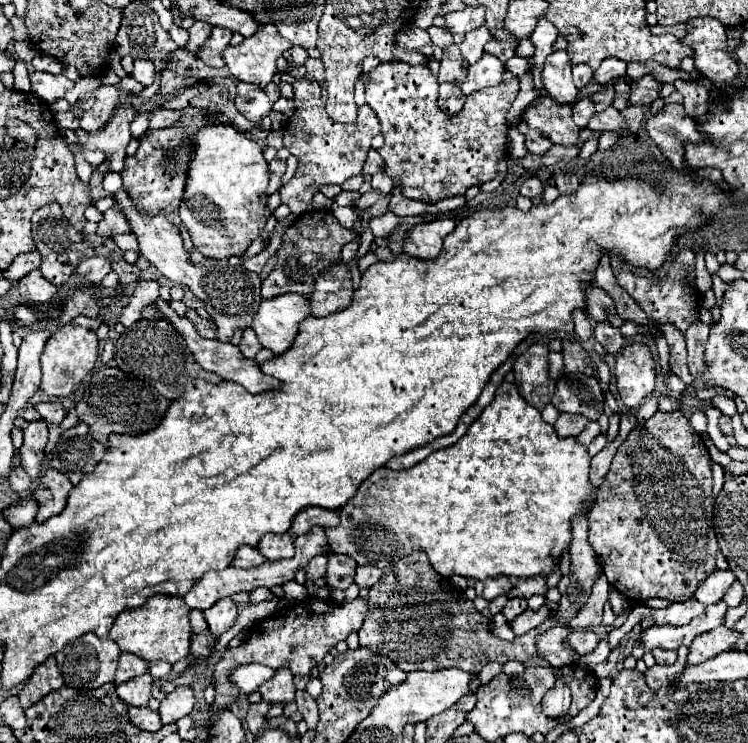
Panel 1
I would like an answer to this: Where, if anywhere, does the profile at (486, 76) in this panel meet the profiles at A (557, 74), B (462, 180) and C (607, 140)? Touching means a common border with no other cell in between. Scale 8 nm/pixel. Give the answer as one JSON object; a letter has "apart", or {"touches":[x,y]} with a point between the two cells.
{"A":"apart","B":{"touches":[490,86]},"C":"apart"}

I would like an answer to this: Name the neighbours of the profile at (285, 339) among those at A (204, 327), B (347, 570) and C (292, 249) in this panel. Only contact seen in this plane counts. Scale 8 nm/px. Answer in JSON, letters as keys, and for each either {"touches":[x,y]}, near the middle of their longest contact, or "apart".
{"A":"apart","B":"apart","C":{"touches":[287,293]}}

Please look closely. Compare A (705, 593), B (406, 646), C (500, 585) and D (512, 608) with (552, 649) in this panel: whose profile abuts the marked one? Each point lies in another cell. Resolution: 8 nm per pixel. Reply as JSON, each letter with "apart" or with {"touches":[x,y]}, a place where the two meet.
{"A":"apart","B":{"touches":[543,633]},"C":"apart","D":"apart"}

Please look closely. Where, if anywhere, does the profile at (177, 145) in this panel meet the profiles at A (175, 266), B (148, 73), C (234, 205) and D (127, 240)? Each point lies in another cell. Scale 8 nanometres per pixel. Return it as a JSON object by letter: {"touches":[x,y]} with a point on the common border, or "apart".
{"A":{"touches":[138,210]},"B":"apart","C":{"touches":[189,164]},"D":"apart"}

